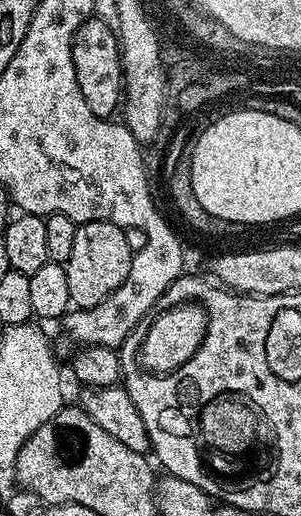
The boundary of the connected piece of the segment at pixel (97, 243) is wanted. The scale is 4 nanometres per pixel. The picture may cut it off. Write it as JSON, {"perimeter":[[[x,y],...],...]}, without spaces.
{"perimeter":[[[88,222],[78,225],[72,254],[66,259],[68,294],[74,308],[95,308],[117,290],[132,266],[134,251],[128,246],[126,229],[112,222]]]}

